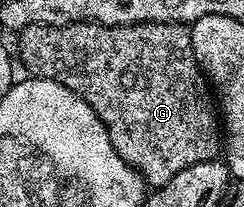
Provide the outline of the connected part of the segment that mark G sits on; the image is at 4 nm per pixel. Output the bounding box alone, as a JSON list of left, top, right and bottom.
[16,23,224,188]

